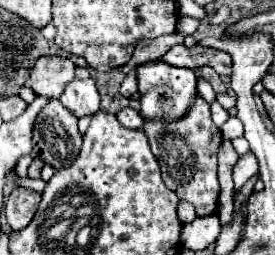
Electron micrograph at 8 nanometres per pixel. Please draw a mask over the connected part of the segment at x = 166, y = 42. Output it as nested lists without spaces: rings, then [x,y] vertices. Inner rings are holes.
[[[173,33],[173,35],[161,35],[161,37],[155,37],[155,39],[145,39],[141,41],[135,51],[133,51],[133,59],[129,63],[125,63],[119,71],[123,73],[129,73],[133,67],[139,67],[143,63],[149,63],[149,61],[155,61],[157,57],[161,57],[163,53],[167,53],[167,49],[171,45],[177,45],[177,43],[183,43],[183,35],[181,33]]]

